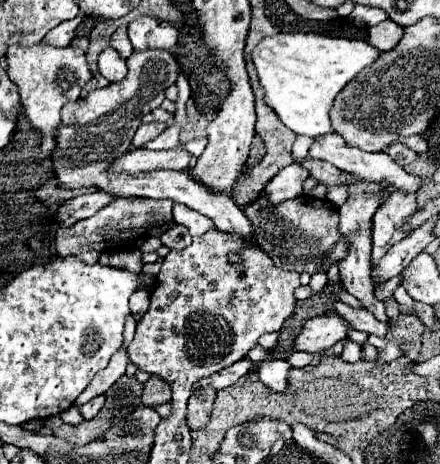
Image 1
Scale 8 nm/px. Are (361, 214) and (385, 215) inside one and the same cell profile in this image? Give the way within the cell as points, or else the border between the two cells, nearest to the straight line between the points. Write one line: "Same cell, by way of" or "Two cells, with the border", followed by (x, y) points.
Two cells, with the border (374, 266), (372, 264), (371, 257), (373, 248), (373, 217), (376, 213), (376, 210), (378, 210), (383, 201)

